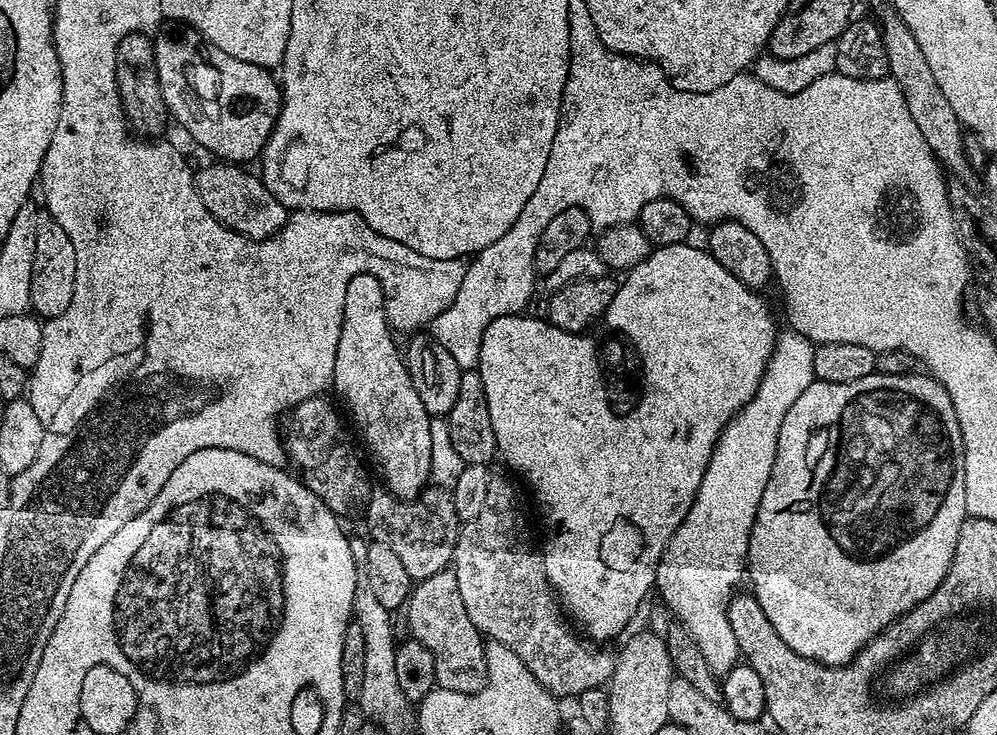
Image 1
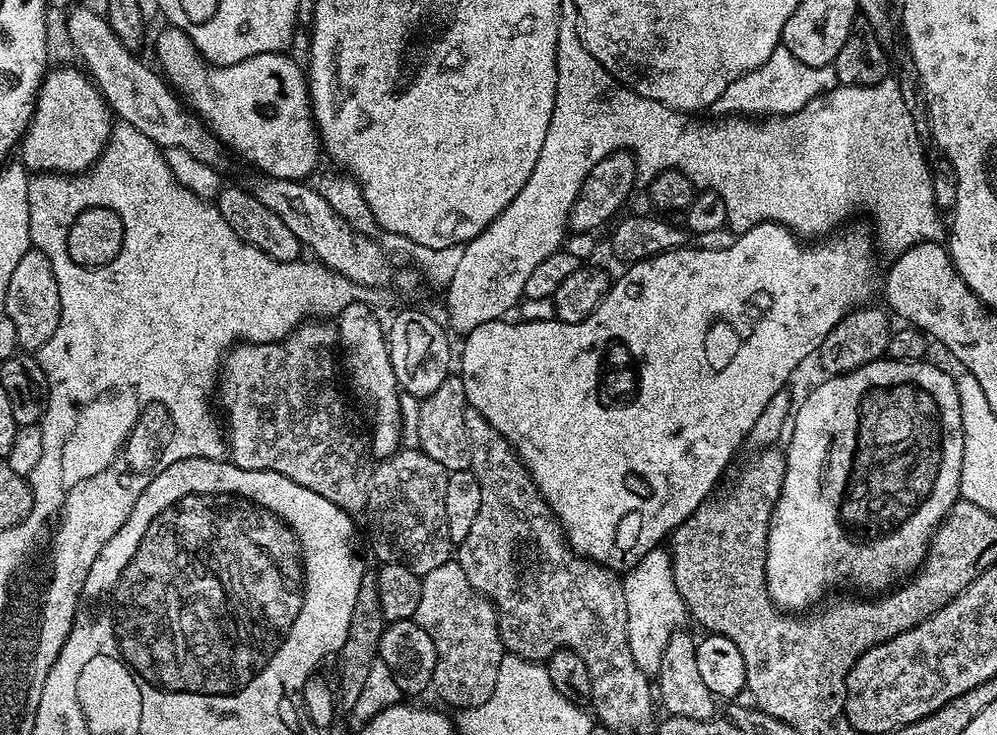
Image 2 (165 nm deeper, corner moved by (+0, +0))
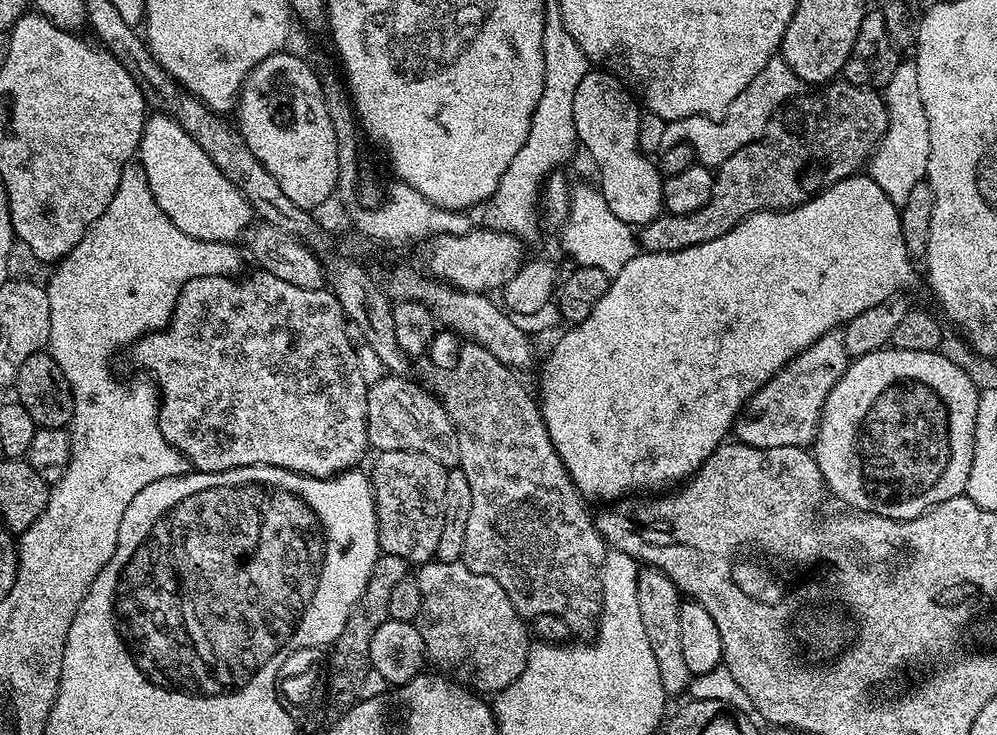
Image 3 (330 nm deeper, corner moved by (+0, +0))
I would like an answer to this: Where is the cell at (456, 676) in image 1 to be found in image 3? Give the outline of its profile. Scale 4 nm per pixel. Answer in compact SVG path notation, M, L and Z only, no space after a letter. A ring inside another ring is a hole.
M435 558L426 564L419 565L414 578L418 582L418 590L422 590L422 610L414 623L422 634L424 650L429 661L437 664L443 675L453 679L458 684L477 693L495 694L506 690L522 670L526 670L528 661L528 645L530 643L530 628L525 617L514 610L514 602L510 602L510 594L494 582L486 574L474 574L462 562L442 562Z

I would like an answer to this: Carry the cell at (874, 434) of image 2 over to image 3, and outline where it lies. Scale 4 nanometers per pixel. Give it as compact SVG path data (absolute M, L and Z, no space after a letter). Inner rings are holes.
M894 347L880 348L876 352L871 352L865 356L855 357L849 363L848 368L842 374L842 378L838 378L838 386L834 386L834 390L830 390L830 398L826 398L826 406L822 410L820 415L820 428L816 431L816 438L814 441L814 455L818 466L822 470L822 478L824 479L825 489L829 493L832 492L841 500L841 505L847 506L849 509L858 512L873 512L879 516L885 516L886 518L894 518L895 520L909 520L915 516L921 516L928 509L936 507L937 504L941 504L944 500L949 500L955 496L965 495L965 488L967 486L967 479L970 478L971 468L971 456L974 454L974 428L975 428L975 415L978 412L978 406L980 405L980 392L974 381L968 377L968 372L960 364L955 364L948 356L943 356L943 351L937 350L935 352L923 352L922 350L898 350Z

